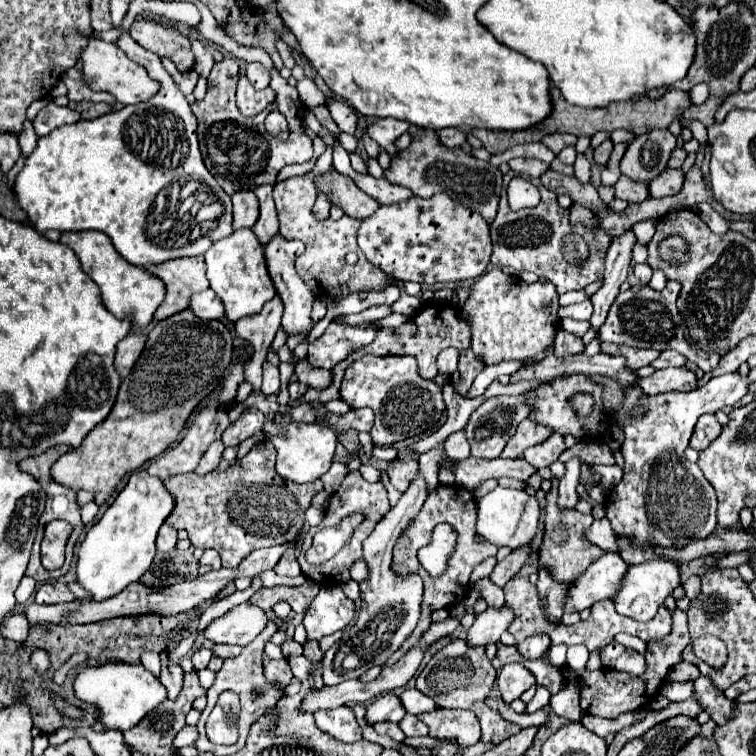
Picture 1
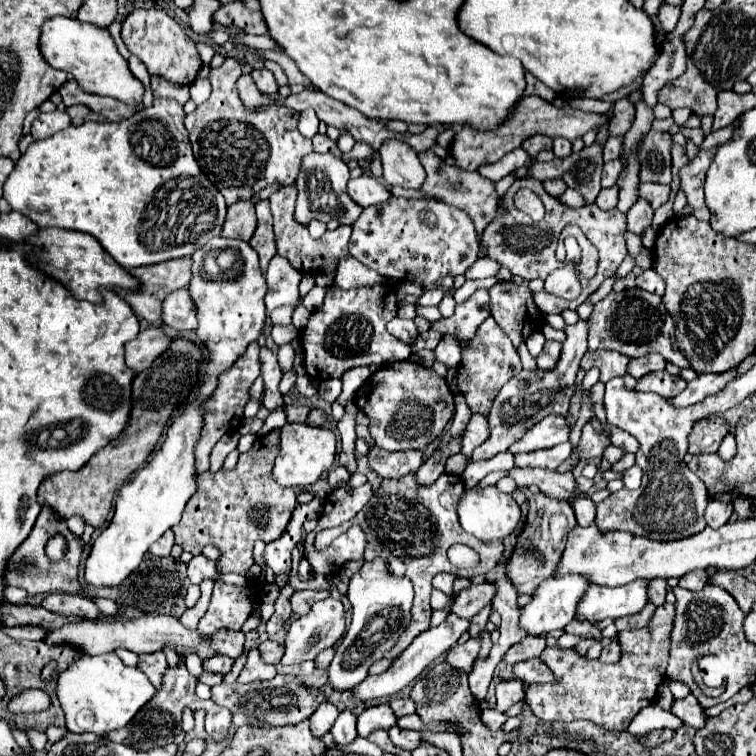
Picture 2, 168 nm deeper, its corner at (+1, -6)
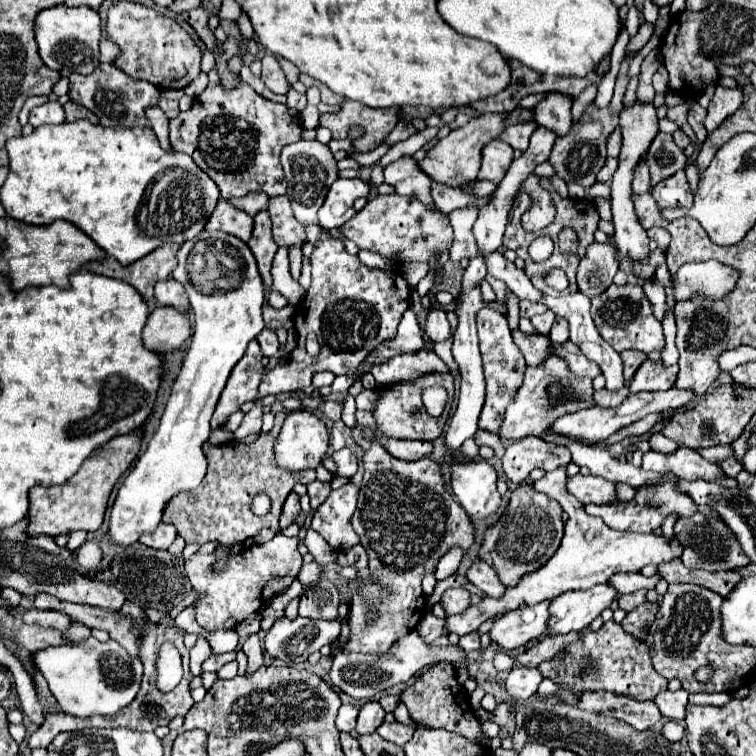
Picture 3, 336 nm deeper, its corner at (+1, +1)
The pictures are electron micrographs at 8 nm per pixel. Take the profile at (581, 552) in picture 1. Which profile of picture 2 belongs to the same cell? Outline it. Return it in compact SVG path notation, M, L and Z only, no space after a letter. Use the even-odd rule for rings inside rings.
M526 492L526 498L528 498L526 524L524 524L522 532L518 534L518 544L514 546L510 560L506 562L506 576L516 586L518 594L532 594L540 582L544 582L546 578L550 578L554 574L554 570L562 558L562 546L552 546L552 542L550 542L550 530L548 530L550 516L564 514L568 520L568 530L572 530L576 526L576 518L574 518L574 510L572 510L570 502L546 498L544 494L532 494L532 492Z

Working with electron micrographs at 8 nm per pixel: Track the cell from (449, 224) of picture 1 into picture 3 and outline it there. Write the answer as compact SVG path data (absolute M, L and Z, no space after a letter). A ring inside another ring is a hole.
M396 193L376 195L370 199L362 211L358 211L346 225L344 233L358 249L366 249L382 255L388 261L400 265L406 263L428 263L432 257L438 257L452 247L452 225L448 213L442 213L438 207L430 209L412 197L400 197Z

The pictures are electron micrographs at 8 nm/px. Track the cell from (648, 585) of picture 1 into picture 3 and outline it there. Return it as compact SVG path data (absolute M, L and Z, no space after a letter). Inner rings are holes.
M602 583L586 591L566 591L552 601L546 635L564 635L568 631L586 629L618 597L618 591L610 583Z

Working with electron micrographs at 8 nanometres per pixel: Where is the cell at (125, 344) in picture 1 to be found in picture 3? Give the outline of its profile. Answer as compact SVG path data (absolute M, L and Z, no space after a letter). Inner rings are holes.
M156 307L146 321L142 331L144 347L158 355L168 355L190 337L190 321L186 315L176 313L170 307Z

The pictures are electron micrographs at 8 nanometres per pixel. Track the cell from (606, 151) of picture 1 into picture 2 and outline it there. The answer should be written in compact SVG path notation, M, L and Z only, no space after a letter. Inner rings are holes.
M608 136L606 144L604 144L604 162L620 158L622 156L622 144L624 144L624 136Z

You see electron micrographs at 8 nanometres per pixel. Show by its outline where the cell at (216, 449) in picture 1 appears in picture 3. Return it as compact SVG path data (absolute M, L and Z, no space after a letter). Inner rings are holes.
M226 427L214 429L212 435L210 435L210 439L208 439L210 445L226 445L226 443L232 443L232 441L234 441L234 433L228 431Z

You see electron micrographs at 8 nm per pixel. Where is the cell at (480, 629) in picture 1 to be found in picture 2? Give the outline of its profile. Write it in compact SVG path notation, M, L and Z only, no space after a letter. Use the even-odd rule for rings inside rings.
M470 638L466 644L456 644L448 650L446 654L446 662L450 666L454 666L456 670L462 670L466 674L472 672L472 664L478 656L478 650L480 650L480 638Z

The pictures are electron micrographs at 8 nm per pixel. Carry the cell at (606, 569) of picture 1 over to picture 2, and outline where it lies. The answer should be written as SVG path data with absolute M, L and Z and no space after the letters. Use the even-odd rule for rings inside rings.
M574 574L544 580L536 588L536 592L532 594L532 600L522 608L522 612L520 612L520 628L528 636L542 636L542 634L552 632L552 630L562 630L574 618L576 606L578 606L578 602L580 602L586 588L588 588L588 582L584 582L584 578L578 578Z

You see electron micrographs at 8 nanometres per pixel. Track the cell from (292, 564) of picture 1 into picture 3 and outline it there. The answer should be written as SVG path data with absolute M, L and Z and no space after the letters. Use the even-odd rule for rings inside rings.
M292 491L292 495L288 495L284 509L282 509L282 517L280 517L280 531L284 531L288 525L292 525L296 521L300 513L300 497Z

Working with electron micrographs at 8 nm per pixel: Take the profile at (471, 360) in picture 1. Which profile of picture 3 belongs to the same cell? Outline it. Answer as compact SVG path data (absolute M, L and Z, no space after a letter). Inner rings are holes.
M484 309L480 315L476 315L478 321L478 337L480 337L480 353L484 363L484 379L486 379L486 401L480 415L478 425L486 431L498 433L498 427L504 417L504 407L512 401L512 395L516 393L516 387L520 387L520 379L526 367L526 361L518 349L518 345L512 339L512 331L508 327L506 317L500 311Z

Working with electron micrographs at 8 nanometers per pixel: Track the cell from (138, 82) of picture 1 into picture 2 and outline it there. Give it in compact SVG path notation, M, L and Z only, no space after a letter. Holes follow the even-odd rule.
M52 16L42 26L40 52L52 68L72 74L84 92L112 96L130 106L138 106L138 110L142 108L144 86L130 72L128 62L116 50L116 44L106 28L92 26L90 22L80 22L78 18Z

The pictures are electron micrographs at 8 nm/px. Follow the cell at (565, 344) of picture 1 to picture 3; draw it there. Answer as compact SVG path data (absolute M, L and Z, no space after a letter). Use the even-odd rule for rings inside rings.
M514 331L512 335L526 359L526 365L540 365L544 361L544 357L548 355L548 349L552 345L548 335L526 335L522 331Z

